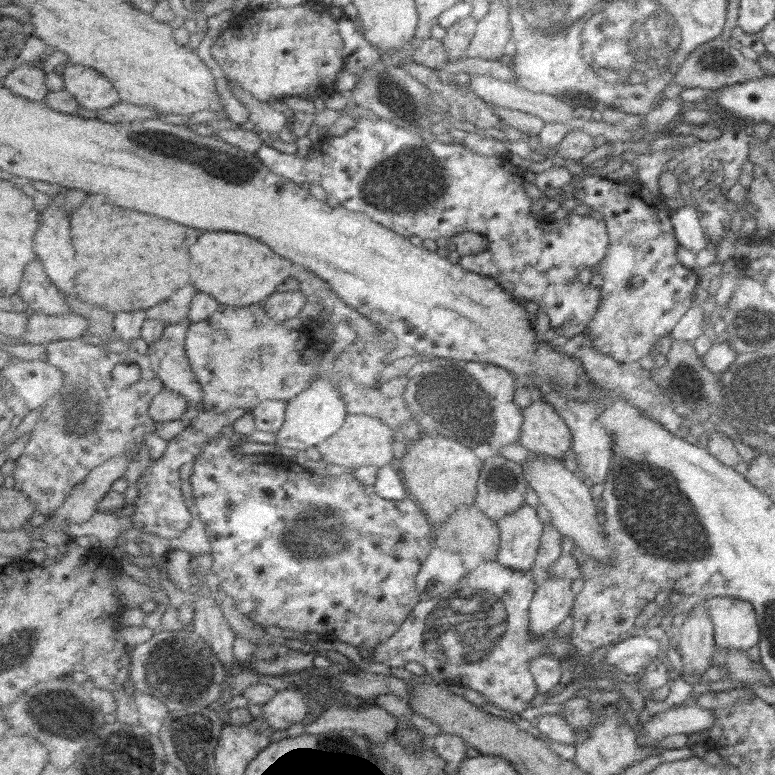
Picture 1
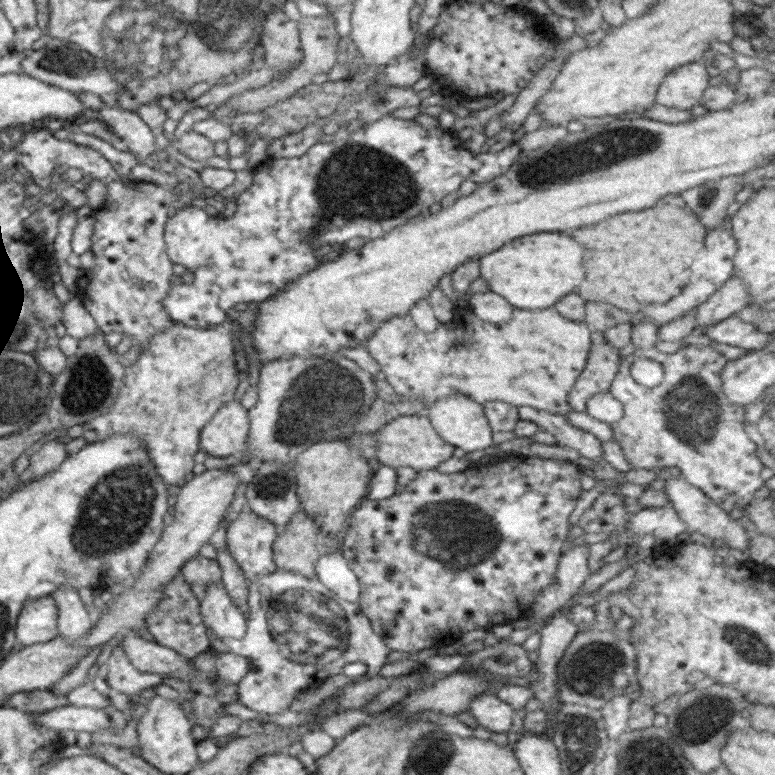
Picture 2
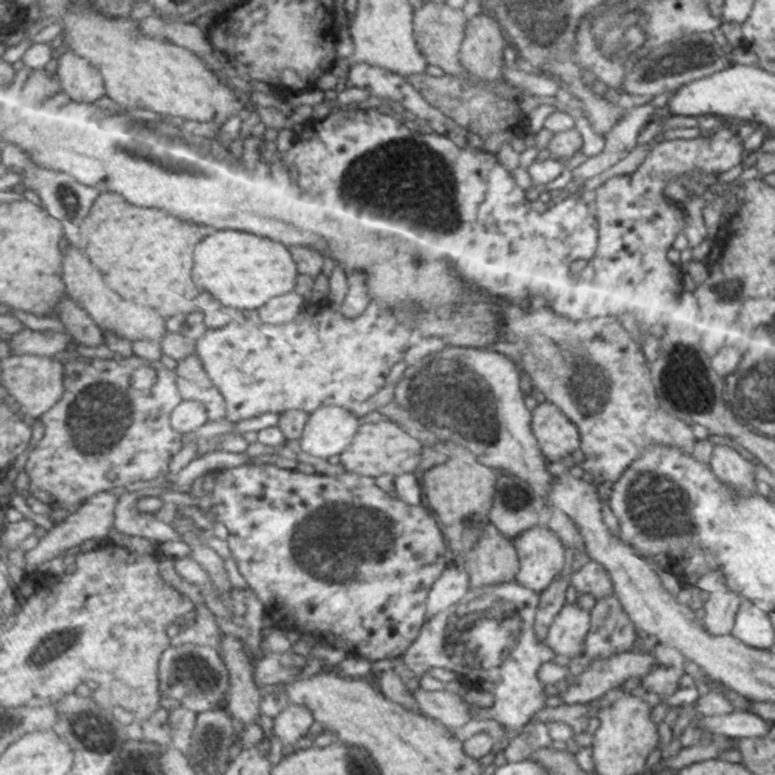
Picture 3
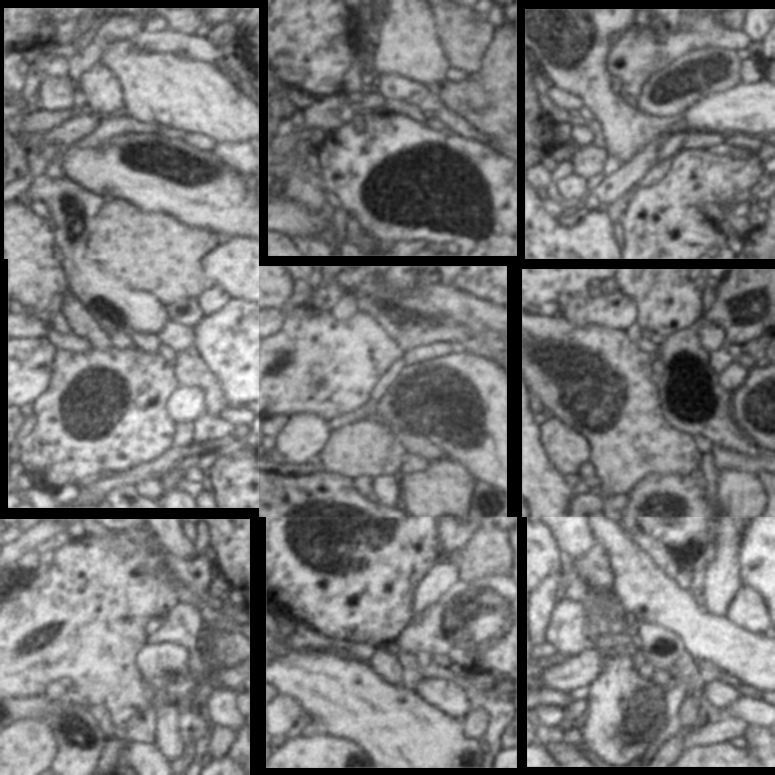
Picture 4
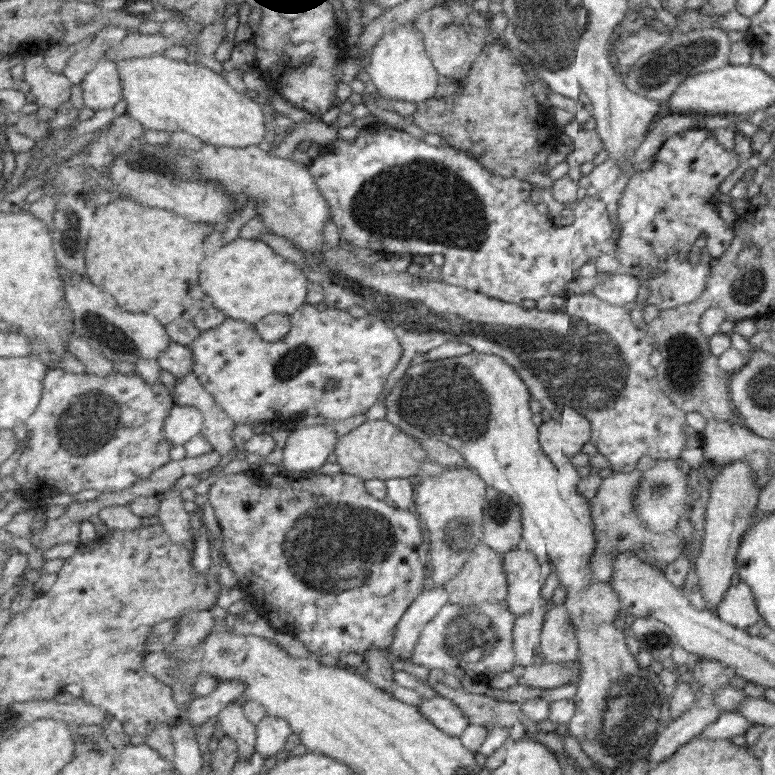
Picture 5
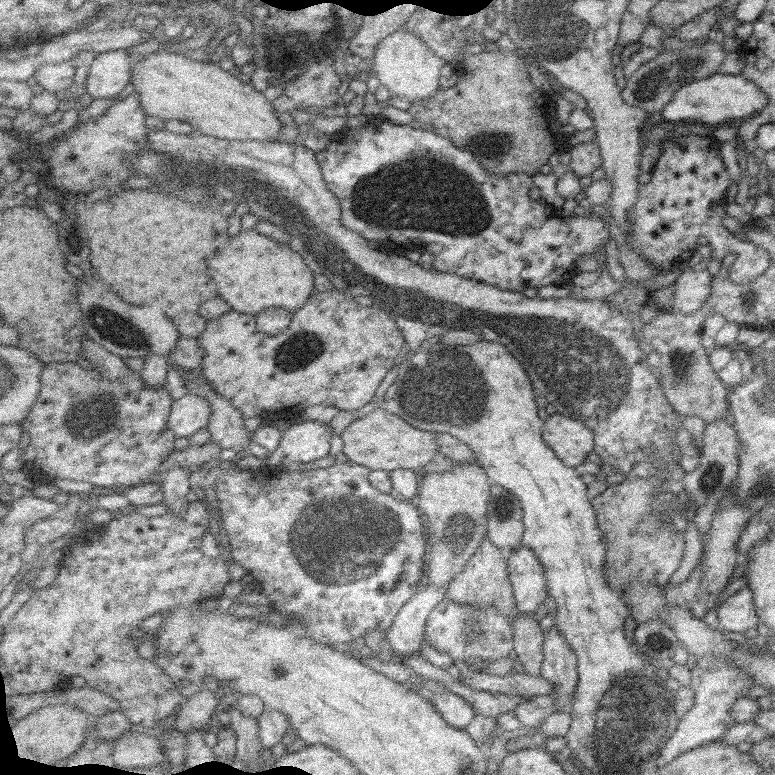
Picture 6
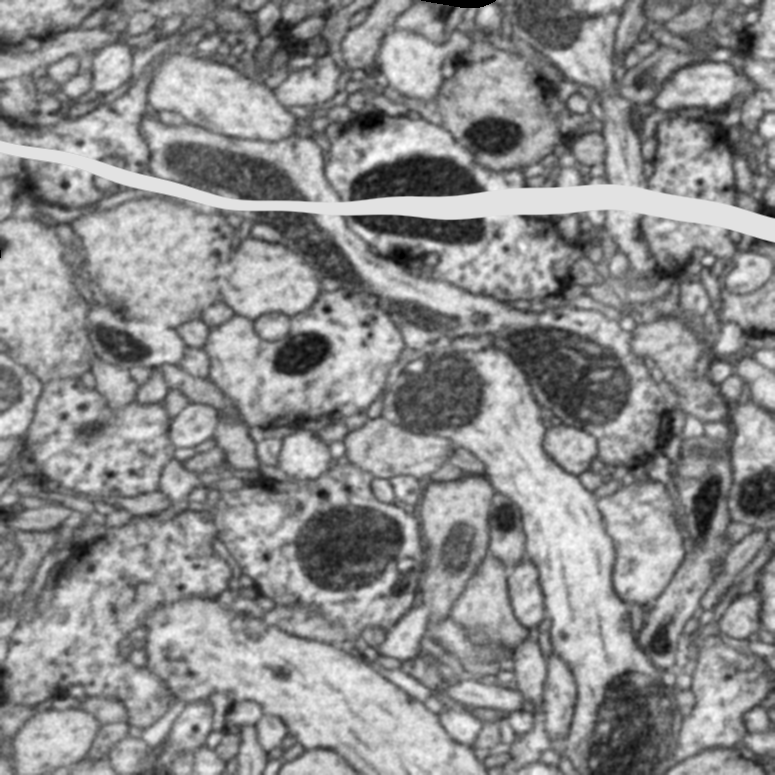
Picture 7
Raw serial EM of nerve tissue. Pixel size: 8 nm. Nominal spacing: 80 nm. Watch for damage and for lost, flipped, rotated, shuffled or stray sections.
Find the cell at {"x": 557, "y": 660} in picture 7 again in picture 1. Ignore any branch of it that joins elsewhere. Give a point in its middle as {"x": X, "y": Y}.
{"x": 554, "y": 601}

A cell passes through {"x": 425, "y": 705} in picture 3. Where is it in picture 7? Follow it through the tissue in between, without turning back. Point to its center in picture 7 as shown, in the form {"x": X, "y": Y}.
{"x": 465, "y": 728}

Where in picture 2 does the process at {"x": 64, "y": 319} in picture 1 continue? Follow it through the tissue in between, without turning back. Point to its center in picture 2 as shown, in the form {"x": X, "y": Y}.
{"x": 730, "y": 331}

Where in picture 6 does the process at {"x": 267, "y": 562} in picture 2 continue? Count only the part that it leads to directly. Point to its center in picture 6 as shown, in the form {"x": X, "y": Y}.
{"x": 530, "y": 583}

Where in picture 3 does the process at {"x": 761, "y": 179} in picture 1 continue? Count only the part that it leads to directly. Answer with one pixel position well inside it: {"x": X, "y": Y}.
{"x": 741, "y": 267}

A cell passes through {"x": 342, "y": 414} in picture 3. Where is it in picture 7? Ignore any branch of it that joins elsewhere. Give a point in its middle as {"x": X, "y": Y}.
{"x": 304, "y": 456}

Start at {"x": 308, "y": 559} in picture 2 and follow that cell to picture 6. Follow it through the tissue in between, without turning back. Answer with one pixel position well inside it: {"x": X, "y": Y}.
{"x": 486, "y": 581}

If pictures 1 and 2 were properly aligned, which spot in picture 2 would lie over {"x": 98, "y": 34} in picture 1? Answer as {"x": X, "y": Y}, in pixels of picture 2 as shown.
{"x": 676, "y": 34}

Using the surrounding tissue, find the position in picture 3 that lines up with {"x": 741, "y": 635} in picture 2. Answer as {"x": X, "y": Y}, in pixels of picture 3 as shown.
{"x": 47, "y": 641}

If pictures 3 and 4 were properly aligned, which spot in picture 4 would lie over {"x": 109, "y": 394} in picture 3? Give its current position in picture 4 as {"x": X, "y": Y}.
{"x": 102, "y": 379}

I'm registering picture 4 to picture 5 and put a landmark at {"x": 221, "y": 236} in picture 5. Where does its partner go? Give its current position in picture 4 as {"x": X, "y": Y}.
{"x": 226, "y": 234}

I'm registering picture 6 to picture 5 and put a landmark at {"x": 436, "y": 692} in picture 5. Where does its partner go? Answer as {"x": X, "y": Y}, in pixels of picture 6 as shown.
{"x": 437, "y": 683}

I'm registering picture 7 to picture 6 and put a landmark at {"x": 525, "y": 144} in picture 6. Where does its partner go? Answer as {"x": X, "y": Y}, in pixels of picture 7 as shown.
{"x": 526, "y": 133}

